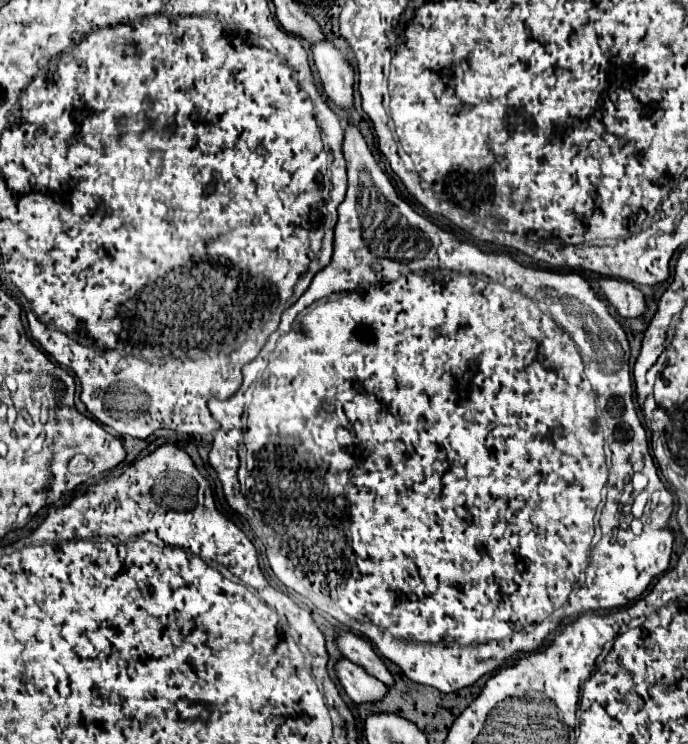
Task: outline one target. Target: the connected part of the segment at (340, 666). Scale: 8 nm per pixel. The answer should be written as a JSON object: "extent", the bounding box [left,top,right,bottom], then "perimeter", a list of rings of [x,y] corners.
{"extent":[334,658,386,704],"perimeter":[[[338,658],[334,664],[336,676],[348,694],[348,698],[356,704],[362,702],[376,702],[386,694],[386,684],[382,684],[378,678],[370,676],[362,666],[352,664],[348,658]]]}

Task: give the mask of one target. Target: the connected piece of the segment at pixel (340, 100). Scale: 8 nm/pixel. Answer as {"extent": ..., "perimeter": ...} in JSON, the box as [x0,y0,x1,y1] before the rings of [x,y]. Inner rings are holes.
{"extent":[312,40,354,110],"perimeter":[[[328,40],[314,44],[312,56],[314,56],[314,66],[318,68],[318,76],[326,96],[338,108],[352,110],[354,108],[354,96],[352,96],[354,72],[348,60]]]}

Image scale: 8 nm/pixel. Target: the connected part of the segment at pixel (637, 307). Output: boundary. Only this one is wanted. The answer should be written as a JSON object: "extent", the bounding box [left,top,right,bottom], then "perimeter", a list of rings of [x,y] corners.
{"extent":[598,278,646,318],"perimeter":[[[602,278],[598,284],[600,284],[600,294],[606,298],[610,306],[616,308],[616,312],[622,318],[636,318],[644,314],[646,302],[642,292],[634,284],[616,278]]]}

